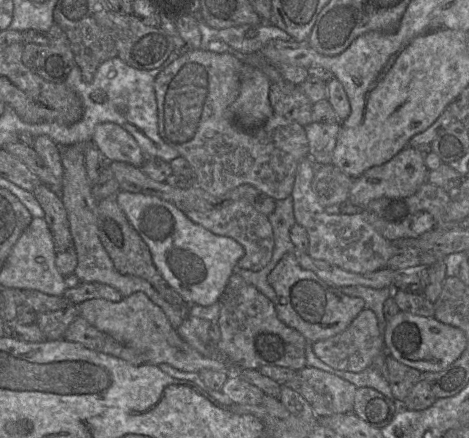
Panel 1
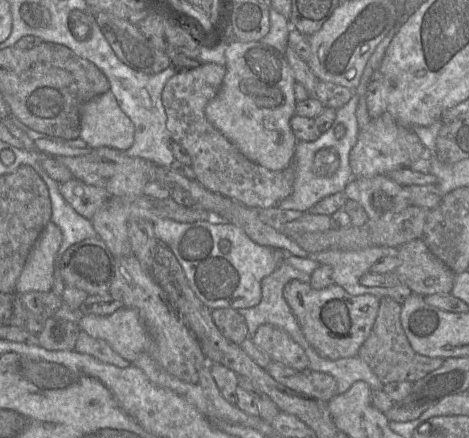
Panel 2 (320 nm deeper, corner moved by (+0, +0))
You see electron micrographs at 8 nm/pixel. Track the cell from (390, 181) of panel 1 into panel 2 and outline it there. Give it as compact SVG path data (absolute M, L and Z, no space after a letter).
M386 111L359 131L349 164L354 178L387 175L394 170L409 168L421 157L423 150L424 145L414 131L399 125Z

